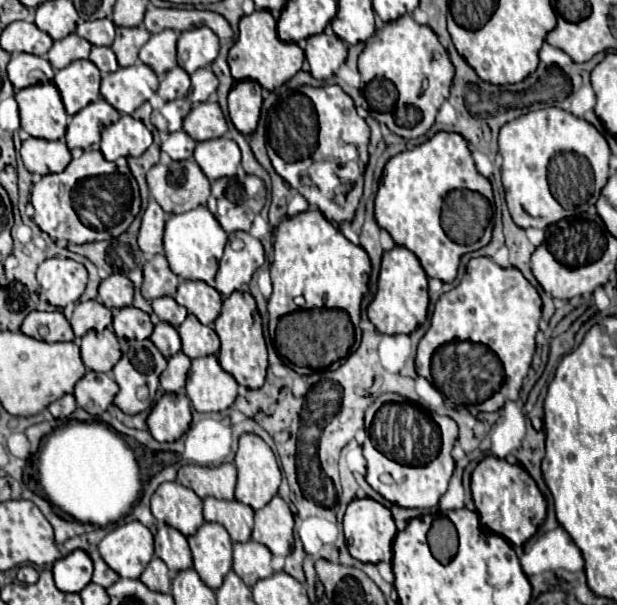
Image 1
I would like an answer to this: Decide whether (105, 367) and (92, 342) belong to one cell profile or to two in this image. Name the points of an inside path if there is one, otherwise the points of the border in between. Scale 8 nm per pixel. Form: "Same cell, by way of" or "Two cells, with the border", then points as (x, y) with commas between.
Same cell, by way of (91, 356)

